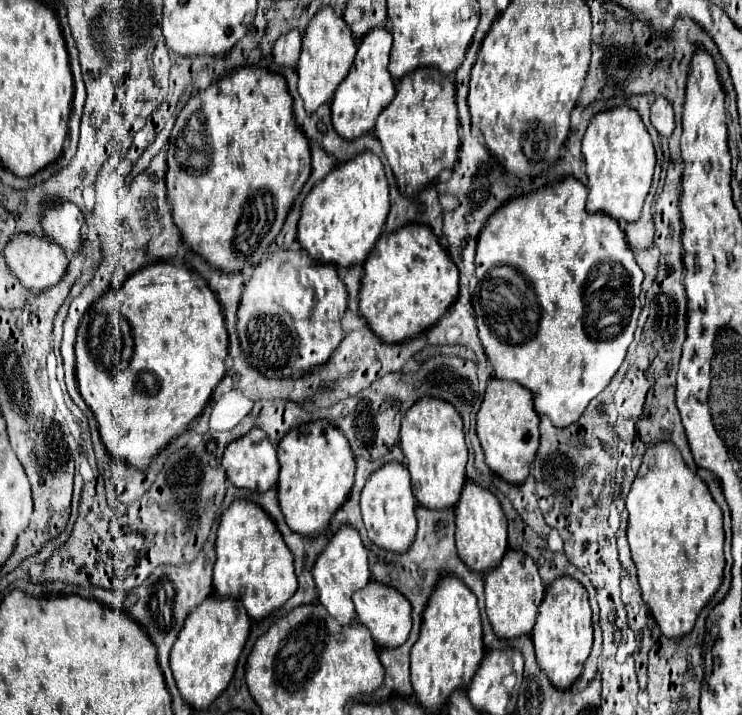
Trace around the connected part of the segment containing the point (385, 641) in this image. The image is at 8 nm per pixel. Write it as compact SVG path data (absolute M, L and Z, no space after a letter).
M370 580L366 584L366 588L354 592L352 602L356 606L358 622L362 622L370 630L372 638L376 640L376 644L380 648L398 648L398 646L402 646L402 642L406 642L410 628L412 628L410 602L406 598L402 598L402 594L398 594L398 590L394 590L392 586Z

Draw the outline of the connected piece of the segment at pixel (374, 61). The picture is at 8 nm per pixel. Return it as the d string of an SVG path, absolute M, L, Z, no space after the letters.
M374 28L370 30L356 52L354 66L350 68L348 76L338 84L338 90L332 98L332 122L336 132L346 138L354 140L362 134L374 130L378 114L392 102L394 98L394 82L388 72L388 56L392 48L392 34L388 28Z

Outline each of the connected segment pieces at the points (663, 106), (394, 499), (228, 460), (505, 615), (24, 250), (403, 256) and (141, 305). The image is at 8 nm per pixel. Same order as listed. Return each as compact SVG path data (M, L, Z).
M658 96L656 102L652 104L652 110L650 110L650 122L652 126L658 130L658 134L662 138L670 138L672 136L672 130L674 130L674 112L672 112L672 104Z
M392 460L370 474L360 496L360 506L368 538L376 546L390 552L402 552L410 548L410 542L414 540L416 534L416 516L414 516L416 498L410 488L410 474L402 462Z
M252 428L248 434L232 440L222 456L222 468L226 470L228 480L236 488L246 488L252 492L266 492L278 480L278 460L276 446L268 440L268 436L260 428Z
M510 548L500 564L486 574L486 612L494 632L502 638L516 638L520 634L530 634L536 622L538 604L542 602L546 584L542 582L534 560L522 550Z
M14 234L6 246L4 246L4 260L10 268L10 272L22 282L22 286L26 286L32 292L40 292L52 284L56 284L68 266L66 254L60 250L58 244L54 244L48 238L36 238L32 234Z
M408 224L382 236L376 242L376 252L364 262L360 312L372 332L384 342L402 342L430 328L448 310L456 296L458 268L426 224Z
M150 264L150 266L130 274L120 290L110 288L104 296L100 296L90 308L90 318L84 318L84 322L80 322L80 328L78 328L78 336L76 336L76 378L78 378L78 390L84 398L84 402L88 404L88 408L94 412L100 436L102 436L106 448L110 450L110 454L144 470L152 462L152 458L162 448L166 448L166 444L172 438L182 434L188 428L188 424L202 414L206 402L212 396L212 390L216 388L216 384L226 374L226 366L224 366L226 354L228 354L228 334L226 334L220 302L218 302L216 294L210 290L210 286L206 286L206 280L202 276L196 278L192 274L192 270L186 266Z

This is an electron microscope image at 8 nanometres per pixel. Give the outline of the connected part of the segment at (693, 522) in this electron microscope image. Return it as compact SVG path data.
M662 440L646 450L638 476L628 492L626 510L628 510L628 544L632 550L632 560L638 570L642 598L650 606L652 618L656 620L660 632L666 638L682 638L682 634L688 634L692 630L696 616L710 602L710 598L722 584L722 570L724 570L722 510L714 502L706 482L686 466L680 450L668 440Z

